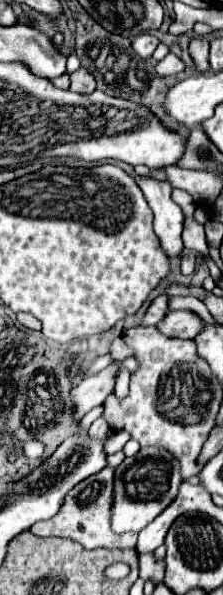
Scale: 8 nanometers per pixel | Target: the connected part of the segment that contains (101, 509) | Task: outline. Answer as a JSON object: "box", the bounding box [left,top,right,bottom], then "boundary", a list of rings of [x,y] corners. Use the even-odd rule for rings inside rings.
{"box":[30,467,136,549],"boundary":[[[104,467],[96,475],[86,477],[86,481],[80,481],[70,493],[66,493],[66,501],[62,503],[62,509],[50,519],[50,521],[38,521],[30,527],[34,535],[40,537],[66,537],[72,541],[78,541],[84,545],[84,549],[132,549],[136,535],[124,533],[116,535],[110,529],[110,503],[112,503],[112,477],[114,469]]]}

